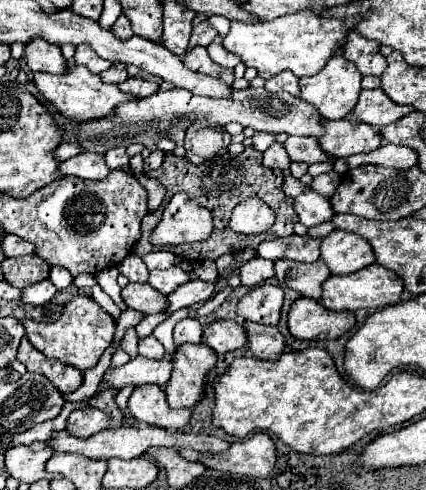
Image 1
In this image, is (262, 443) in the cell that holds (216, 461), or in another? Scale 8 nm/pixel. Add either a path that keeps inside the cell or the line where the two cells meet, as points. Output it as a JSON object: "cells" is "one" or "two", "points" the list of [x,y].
{"cells":"one","points":[[239,450]]}

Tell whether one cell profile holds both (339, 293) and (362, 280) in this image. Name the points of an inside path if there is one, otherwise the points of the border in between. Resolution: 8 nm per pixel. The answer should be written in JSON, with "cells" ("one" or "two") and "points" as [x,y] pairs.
{"cells":"one","points":[[351,288]]}

